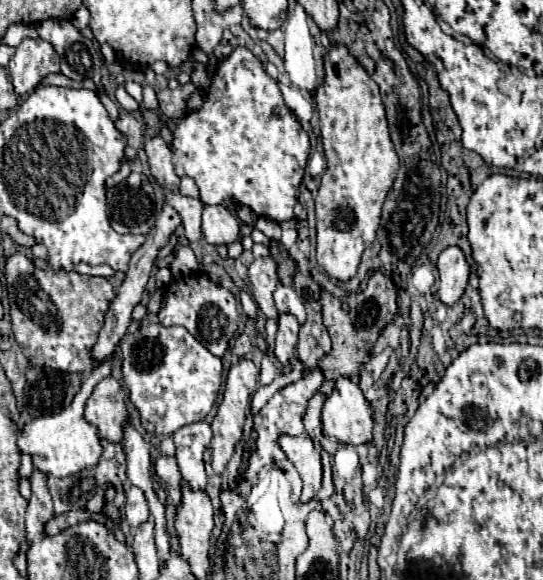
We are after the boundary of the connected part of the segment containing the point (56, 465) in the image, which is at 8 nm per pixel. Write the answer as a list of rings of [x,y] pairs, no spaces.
[[[111,360],[109,362],[103,362],[101,366],[97,366],[87,378],[85,382],[81,384],[81,390],[79,394],[73,398],[71,406],[63,408],[59,414],[53,414],[53,416],[41,416],[29,424],[25,424],[19,432],[19,438],[17,438],[17,446],[31,454],[33,458],[33,466],[39,468],[41,472],[49,474],[49,476],[69,476],[69,474],[75,474],[79,470],[85,470],[85,468],[91,468],[91,466],[97,466],[99,460],[101,460],[101,454],[103,454],[103,446],[101,446],[101,438],[99,438],[99,430],[95,426],[91,426],[85,416],[83,416],[83,410],[85,410],[85,402],[87,398],[91,396],[93,392],[93,386],[111,374]]]

